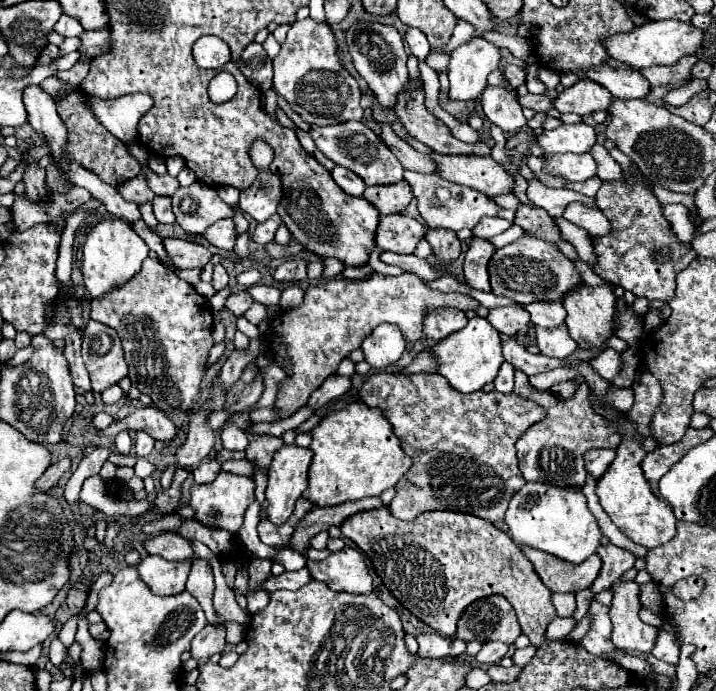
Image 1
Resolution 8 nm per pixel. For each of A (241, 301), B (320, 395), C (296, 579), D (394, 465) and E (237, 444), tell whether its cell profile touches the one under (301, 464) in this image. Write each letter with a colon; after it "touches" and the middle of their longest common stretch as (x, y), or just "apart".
A: apart
B: apart
C: apart
D: touches (308, 469)
E: apart

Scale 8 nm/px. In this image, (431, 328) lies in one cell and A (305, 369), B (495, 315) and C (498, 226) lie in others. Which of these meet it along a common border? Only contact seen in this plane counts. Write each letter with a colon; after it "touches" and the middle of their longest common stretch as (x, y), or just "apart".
A: touches (437, 307)
B: apart
C: apart

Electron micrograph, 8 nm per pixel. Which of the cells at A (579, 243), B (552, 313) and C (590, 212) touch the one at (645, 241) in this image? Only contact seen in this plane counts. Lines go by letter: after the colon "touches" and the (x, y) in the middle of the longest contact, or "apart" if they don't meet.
A: touches (593, 251)
B: apart
C: touches (607, 221)

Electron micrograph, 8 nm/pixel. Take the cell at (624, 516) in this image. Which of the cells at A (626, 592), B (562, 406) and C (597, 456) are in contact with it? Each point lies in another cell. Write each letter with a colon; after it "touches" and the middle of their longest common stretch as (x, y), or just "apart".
A: apart
B: touches (618, 432)
C: touches (609, 466)

